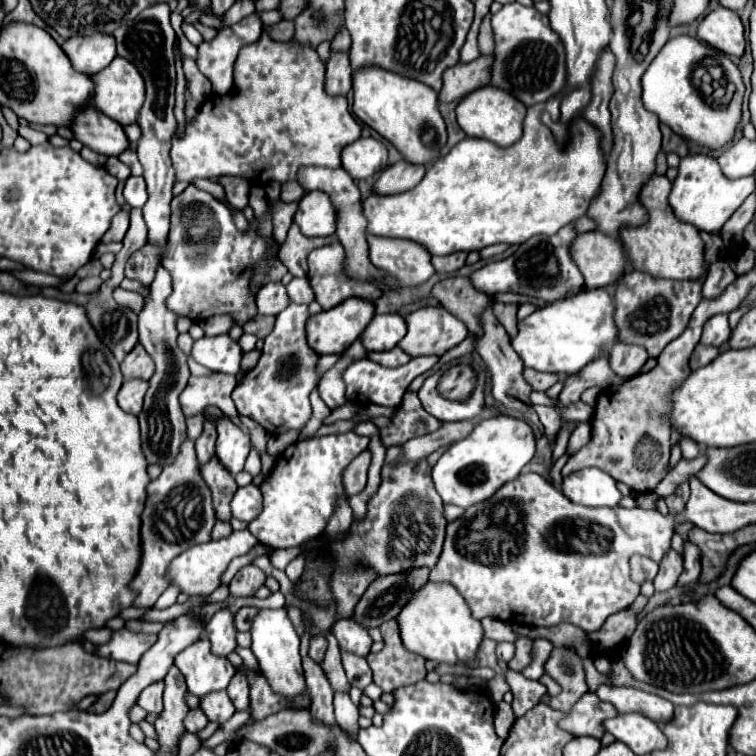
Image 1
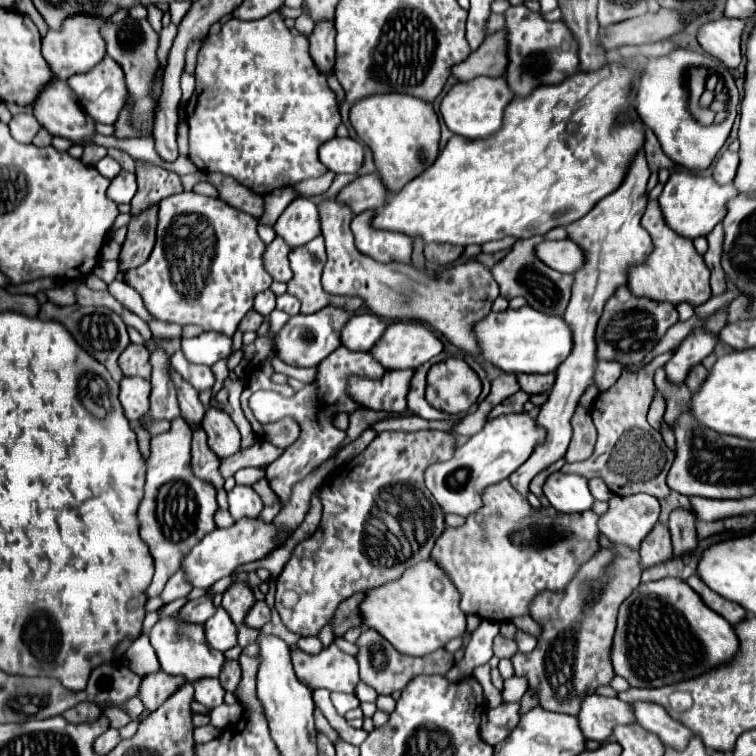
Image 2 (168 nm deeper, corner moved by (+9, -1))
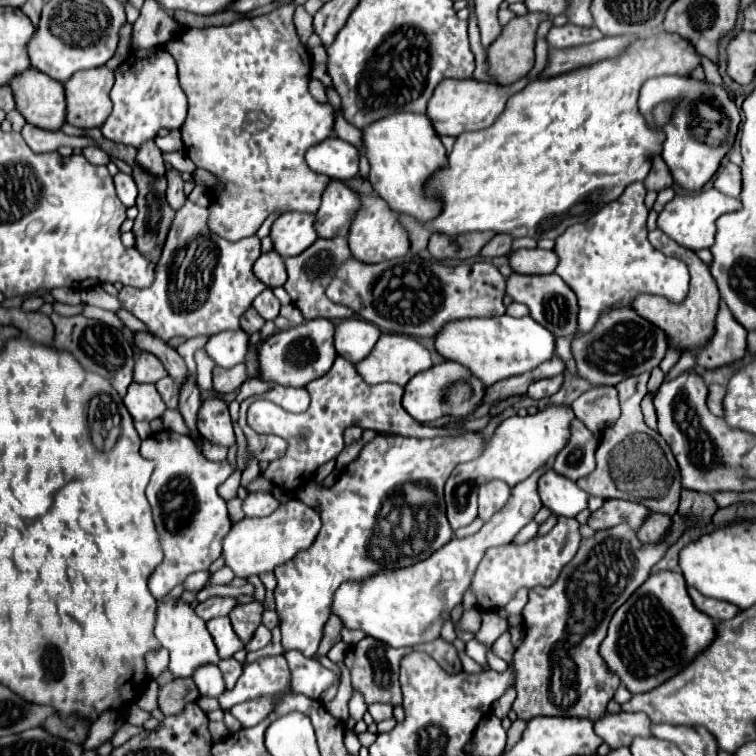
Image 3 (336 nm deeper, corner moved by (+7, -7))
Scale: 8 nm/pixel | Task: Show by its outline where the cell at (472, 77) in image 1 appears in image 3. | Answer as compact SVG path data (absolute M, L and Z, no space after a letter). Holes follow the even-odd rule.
M528 12L526 16L516 16L510 20L502 34L494 40L494 44L488 48L488 64L490 64L490 74L496 78L498 84L514 84L516 80L524 78L532 66L534 66L534 44L536 44L536 30L540 22L552 20L552 16L540 14L540 12Z

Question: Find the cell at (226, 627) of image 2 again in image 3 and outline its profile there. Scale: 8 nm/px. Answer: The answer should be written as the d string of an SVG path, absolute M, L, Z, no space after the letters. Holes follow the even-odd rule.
M226 616L224 618L212 618L206 622L206 628L214 638L214 644L218 648L220 658L230 658L234 652L244 648L244 644L240 642L236 632L232 630L230 618L226 618Z

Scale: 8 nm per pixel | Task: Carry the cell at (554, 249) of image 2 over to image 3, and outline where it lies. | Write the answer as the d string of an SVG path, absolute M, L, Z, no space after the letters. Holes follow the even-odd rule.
M524 248L524 250L510 252L508 262L510 262L510 268L520 274L552 274L558 264L558 256L554 250Z

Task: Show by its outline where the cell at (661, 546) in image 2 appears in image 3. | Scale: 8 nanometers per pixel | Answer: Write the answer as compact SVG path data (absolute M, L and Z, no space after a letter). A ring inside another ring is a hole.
M652 512L652 516L648 516L644 520L644 526L640 526L640 530L636 532L638 538L646 544L646 542L658 542L662 540L662 536L668 532L672 524L672 518L668 514L660 514L660 512Z

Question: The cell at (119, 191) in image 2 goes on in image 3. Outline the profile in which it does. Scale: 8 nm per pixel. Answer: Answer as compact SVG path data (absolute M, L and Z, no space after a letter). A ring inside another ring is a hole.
M118 172L114 176L114 186L116 186L116 194L124 202L124 206L136 204L136 184L134 184L134 178L130 174Z

